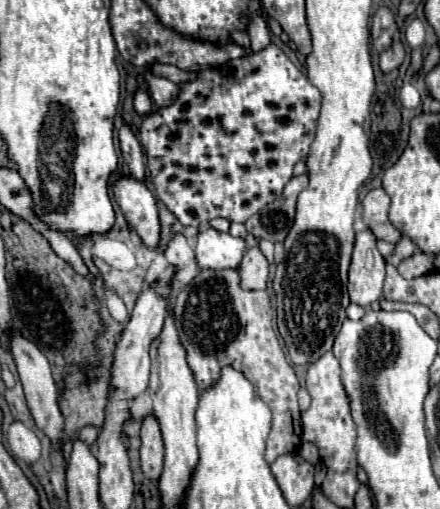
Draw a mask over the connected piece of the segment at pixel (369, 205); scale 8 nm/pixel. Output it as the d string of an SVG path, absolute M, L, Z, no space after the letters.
M373 189L361 201L361 217L377 239L395 243L401 237L401 233L387 219L389 203L391 203L391 199L383 189Z

